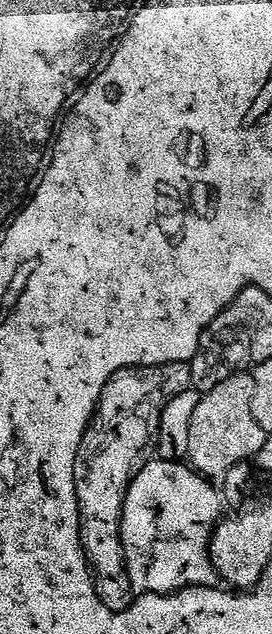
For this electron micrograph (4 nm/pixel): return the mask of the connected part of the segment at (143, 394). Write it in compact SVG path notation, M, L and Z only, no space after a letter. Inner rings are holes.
M192 355L190 357L178 357L178 361L130 361L130 365L118 365L118 369L114 369L114 373L110 373L110 377L106 377L106 381L102 381L102 389L98 389L98 397L94 397L94 409L90 409L90 417L86 417L86 425L82 425L82 433L78 433L78 449L74 449L74 473L70 473L70 477L74 477L74 513L78 513L78 553L82 553L82 565L86 565L86 577L90 577L90 593L94 593L94 601L98 601L98 605L102 605L102 609L106 609L106 613L110 613L110 617L126 617L126 613L138 613L138 605L142 605L142 601L136 601L128 595L128 585L126 585L126 571L120 569L120 565L116 565L116 559L120 559L120 547L124 547L124 539L122 539L122 525L124 525L124 485L126 479L130 477L132 469L118 469L118 473L88 473L82 471L82 467L78 465L80 453L82 459L90 457L96 449L98 449L98 441L102 441L104 435L104 427L102 427L102 407L104 403L112 403L112 407L106 411L104 407L104 421L110 421L110 429L108 433L114 435L116 429L116 411L118 411L118 421L122 421L122 417L128 415L128 409L132 407L132 411L140 411L142 407L146 407L148 403L154 409L170 409L170 403L176 401L180 395L188 395L188 387L192 385L192 375L190 375L190 363L192 363Z

